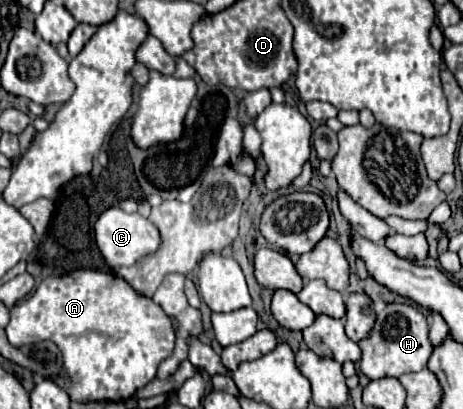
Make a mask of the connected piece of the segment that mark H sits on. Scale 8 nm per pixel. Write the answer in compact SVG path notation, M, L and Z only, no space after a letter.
M387 303L385 309L379 313L371 335L367 339L359 341L359 347L363 351L363 357L359 361L359 369L369 379L399 377L403 373L421 371L427 365L429 353L433 351L433 345L429 341L427 317L413 305Z

